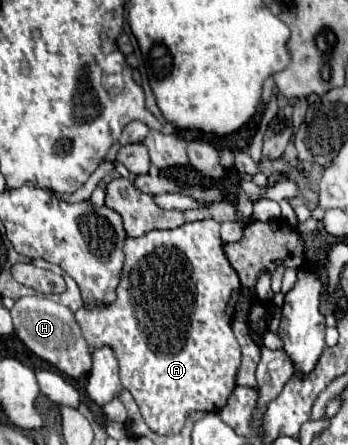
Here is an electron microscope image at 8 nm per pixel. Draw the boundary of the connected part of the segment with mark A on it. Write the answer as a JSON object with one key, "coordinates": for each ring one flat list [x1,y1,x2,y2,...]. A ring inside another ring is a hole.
{"coordinates":[[202,219,184,223,176,229,154,229,136,239,128,237,124,253,124,275,116,289,118,301,106,307,74,311,88,343,88,351,92,353,98,347,110,347,114,351,120,365,122,387,128,387,140,413,146,413,146,423,150,427,162,427,164,411,216,413,226,405,234,391,236,371,240,367,240,345,232,333,240,281,224,255,220,223,214,219]]}

